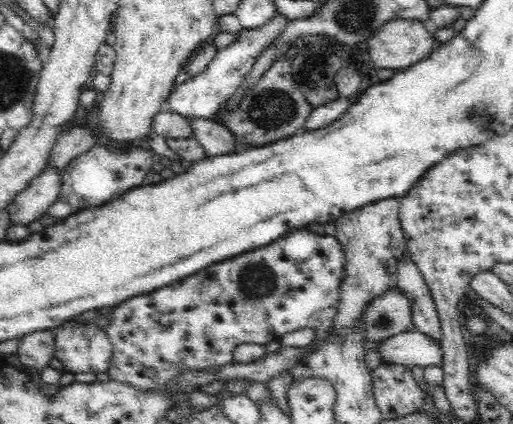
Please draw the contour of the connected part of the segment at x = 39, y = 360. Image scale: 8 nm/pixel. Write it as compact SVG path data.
M36 330L19 340L17 355L26 370L42 371L55 359L53 330Z

